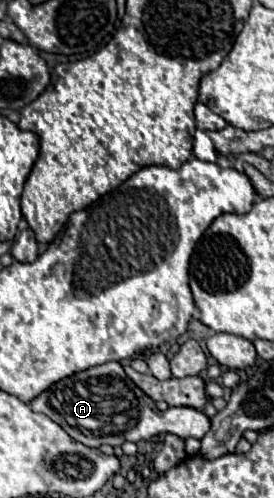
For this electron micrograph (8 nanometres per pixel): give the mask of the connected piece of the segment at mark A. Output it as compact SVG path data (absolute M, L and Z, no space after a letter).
M116 361L96 365L60 379L38 397L34 397L30 407L36 413L48 415L72 439L88 447L100 447L104 443L116 447L124 441L138 443L142 439L148 441L160 433L174 433L182 439L202 439L212 425L212 419L194 407L168 407L164 413L158 411L154 401L128 379L122 365Z

